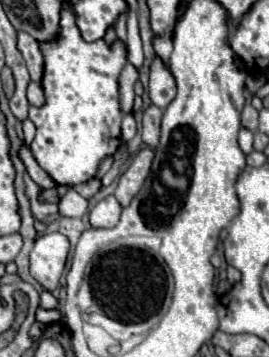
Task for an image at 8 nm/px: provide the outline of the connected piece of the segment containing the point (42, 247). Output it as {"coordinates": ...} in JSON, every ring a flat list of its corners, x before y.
{"coordinates":[[44,233,36,239,30,253,30,275,44,291,58,291,60,277,68,259,70,243,62,233]]}

